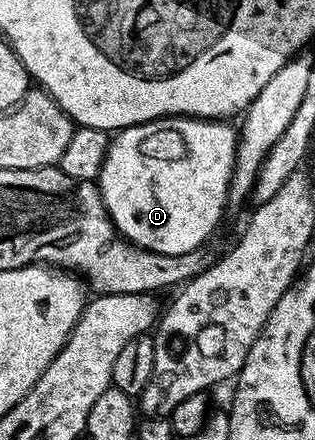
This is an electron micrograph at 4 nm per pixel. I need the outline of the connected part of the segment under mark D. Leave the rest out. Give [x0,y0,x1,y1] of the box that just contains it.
[98,116,238,257]

